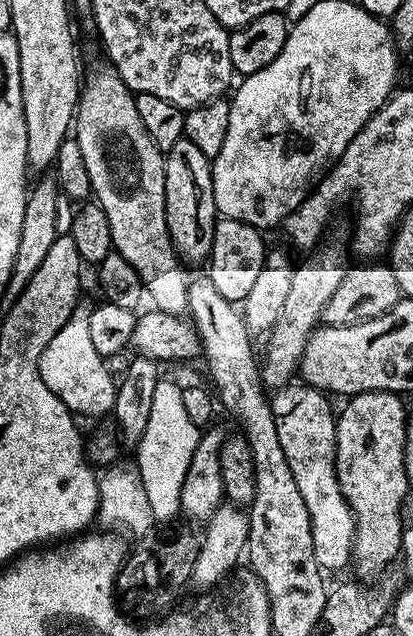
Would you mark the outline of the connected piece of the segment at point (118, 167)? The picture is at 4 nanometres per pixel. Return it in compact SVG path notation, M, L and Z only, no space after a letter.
M102 63L94 71L93 77L86 76L81 87L81 98L77 101L75 118L75 139L79 143L79 151L83 151L83 163L87 166L87 175L91 175L91 193L96 203L106 212L111 227L112 248L135 271L141 280L141 288L153 300L152 304L167 315L185 317L189 311L187 291L189 277L173 248L173 241L167 231L165 218L165 153L155 147L151 135L147 135L147 127L143 127L143 119L139 119L139 107L135 107L135 95L128 85L115 72L112 65Z

